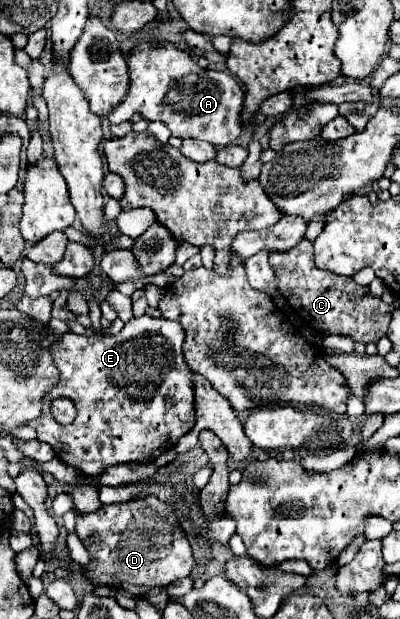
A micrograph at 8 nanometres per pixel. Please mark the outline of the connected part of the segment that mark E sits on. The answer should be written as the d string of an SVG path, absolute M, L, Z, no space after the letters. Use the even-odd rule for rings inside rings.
M131 318L119 334L103 336L81 336L73 332L61 334L51 344L51 358L61 372L59 382L45 394L41 416L29 420L27 426L37 430L37 440L53 446L55 456L69 466L79 468L81 472L95 476L101 474L111 464L123 462L153 462L165 450L173 450L177 440L187 434L195 424L195 384L193 372L183 356L183 338L185 330L179 322L165 318ZM57 396L67 396L77 406L77 418L69 426L61 426L53 420L49 406Z

